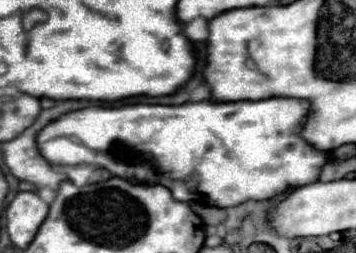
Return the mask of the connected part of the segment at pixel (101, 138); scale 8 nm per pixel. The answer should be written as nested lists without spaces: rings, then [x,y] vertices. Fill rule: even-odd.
[[[264,99],[236,103],[184,103],[184,105],[120,105],[84,107],[50,121],[38,135],[40,155],[50,165],[94,165],[130,183],[160,183],[172,191],[176,201],[202,201],[214,207],[232,207],[248,199],[270,199],[288,187],[300,187],[318,179],[326,153],[316,151],[300,137],[308,103],[298,99]]]

